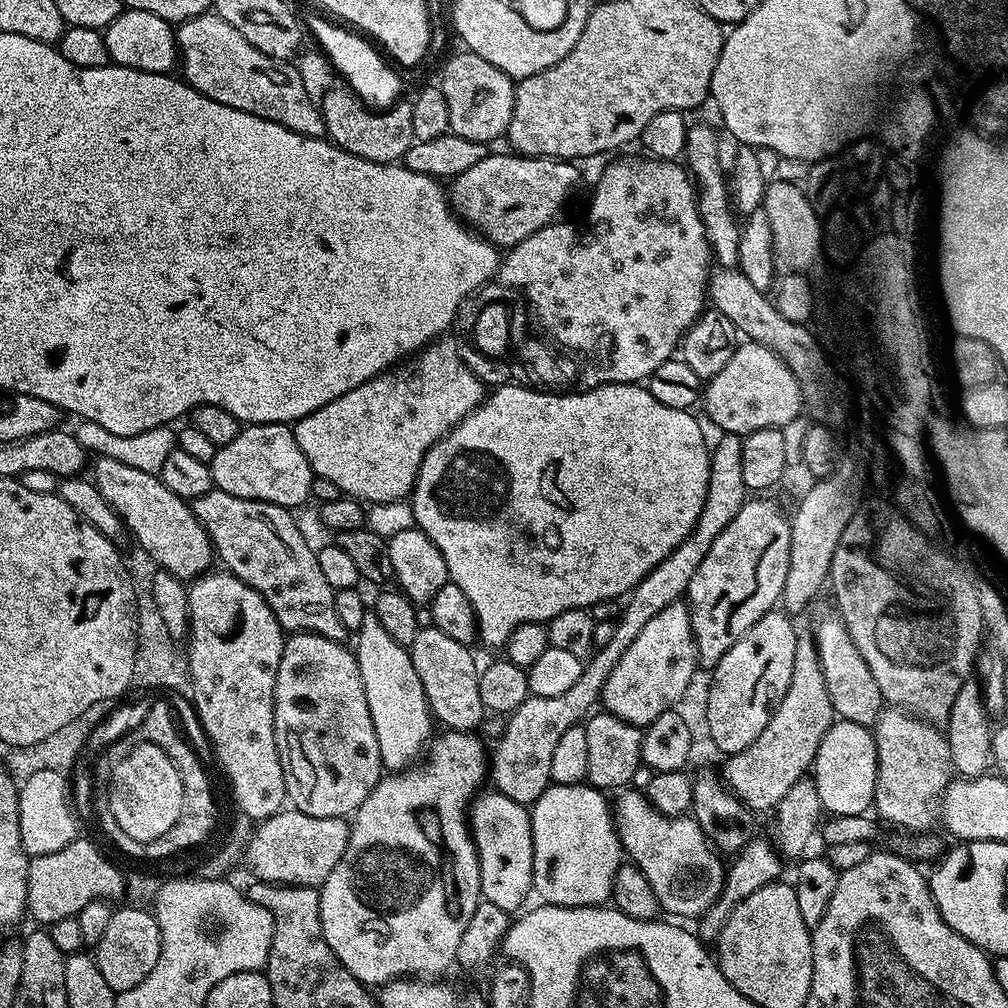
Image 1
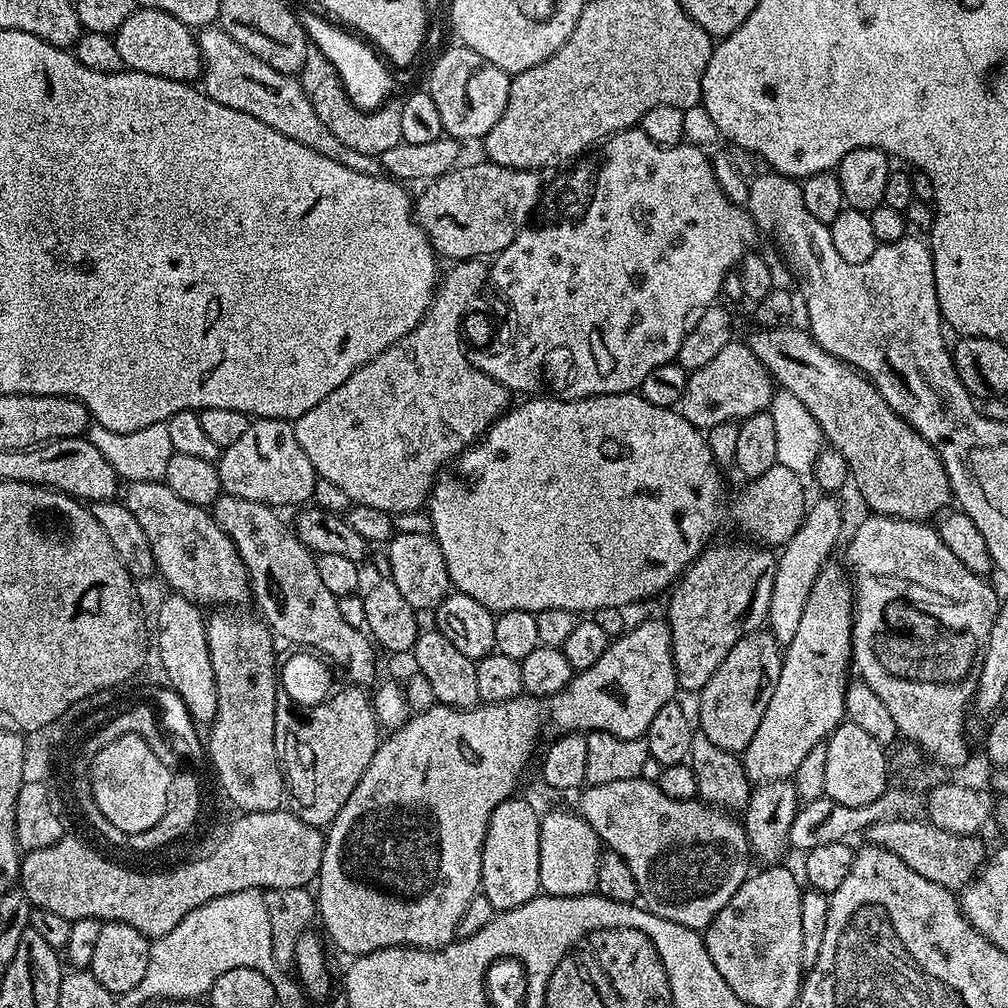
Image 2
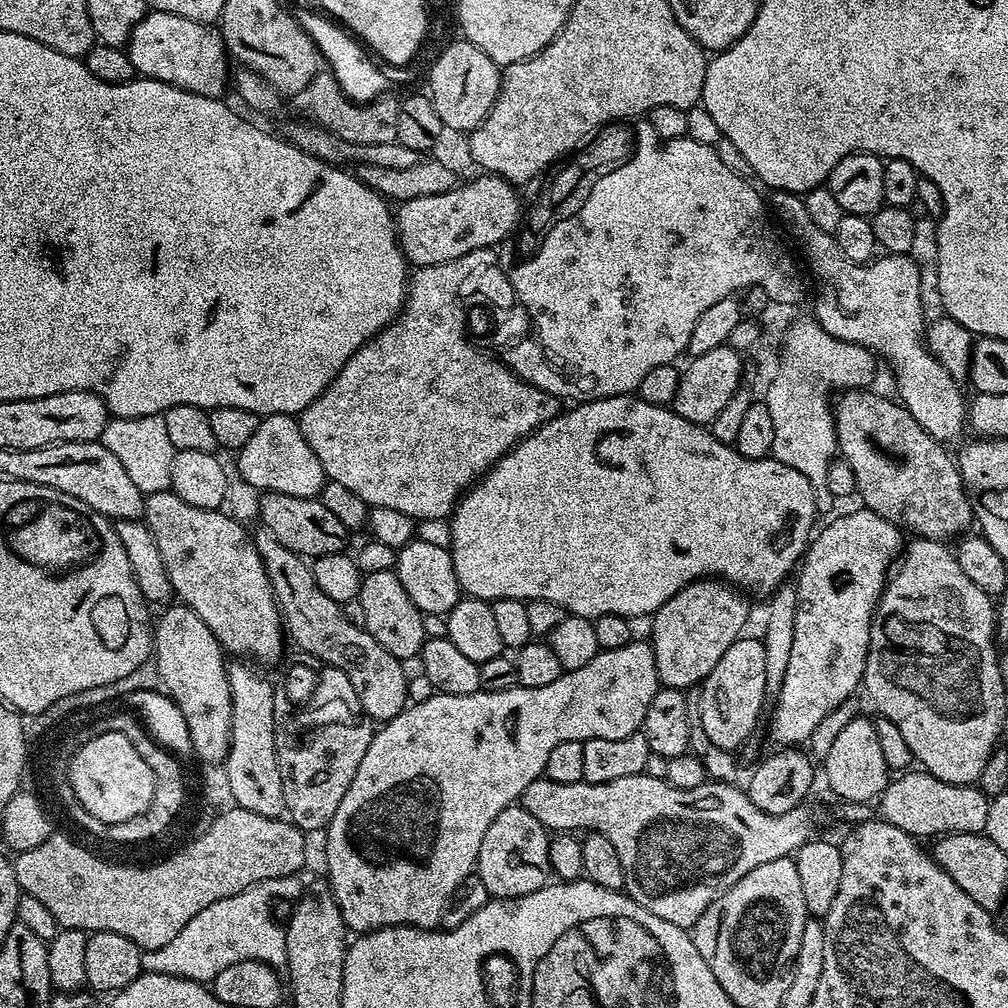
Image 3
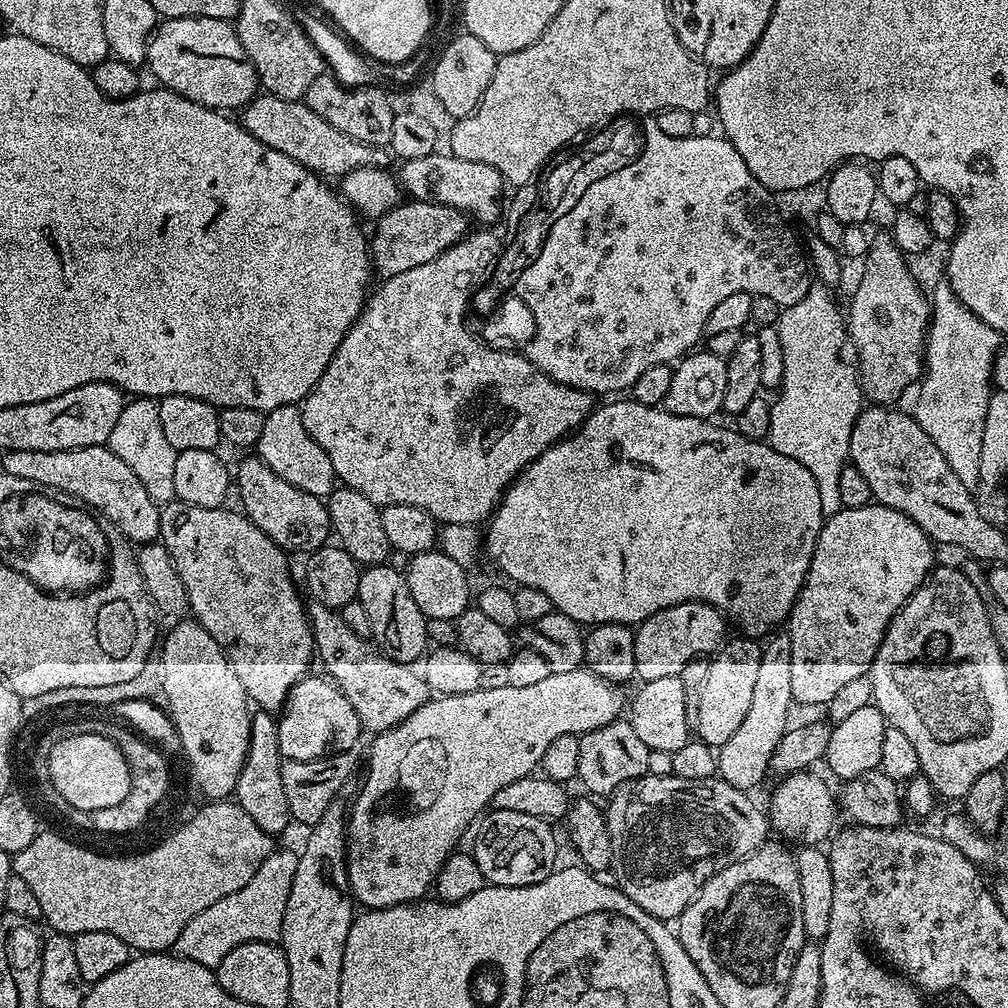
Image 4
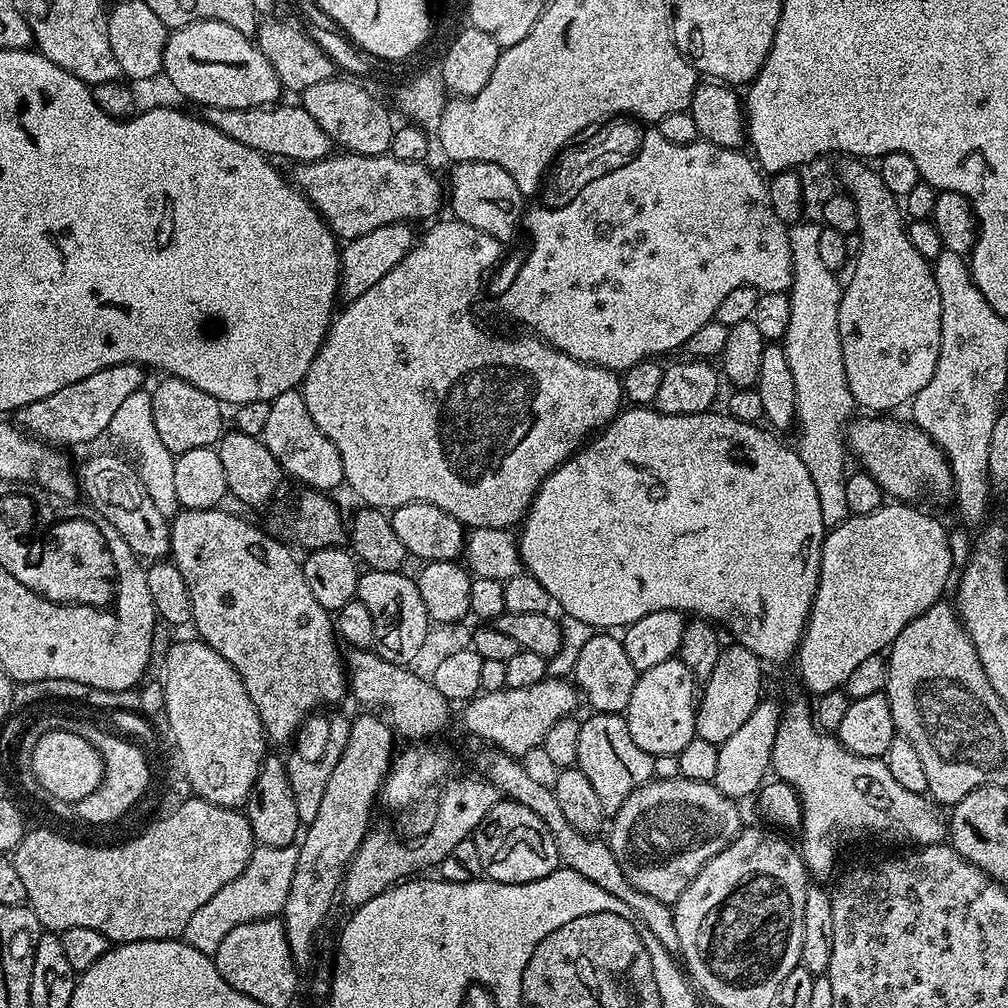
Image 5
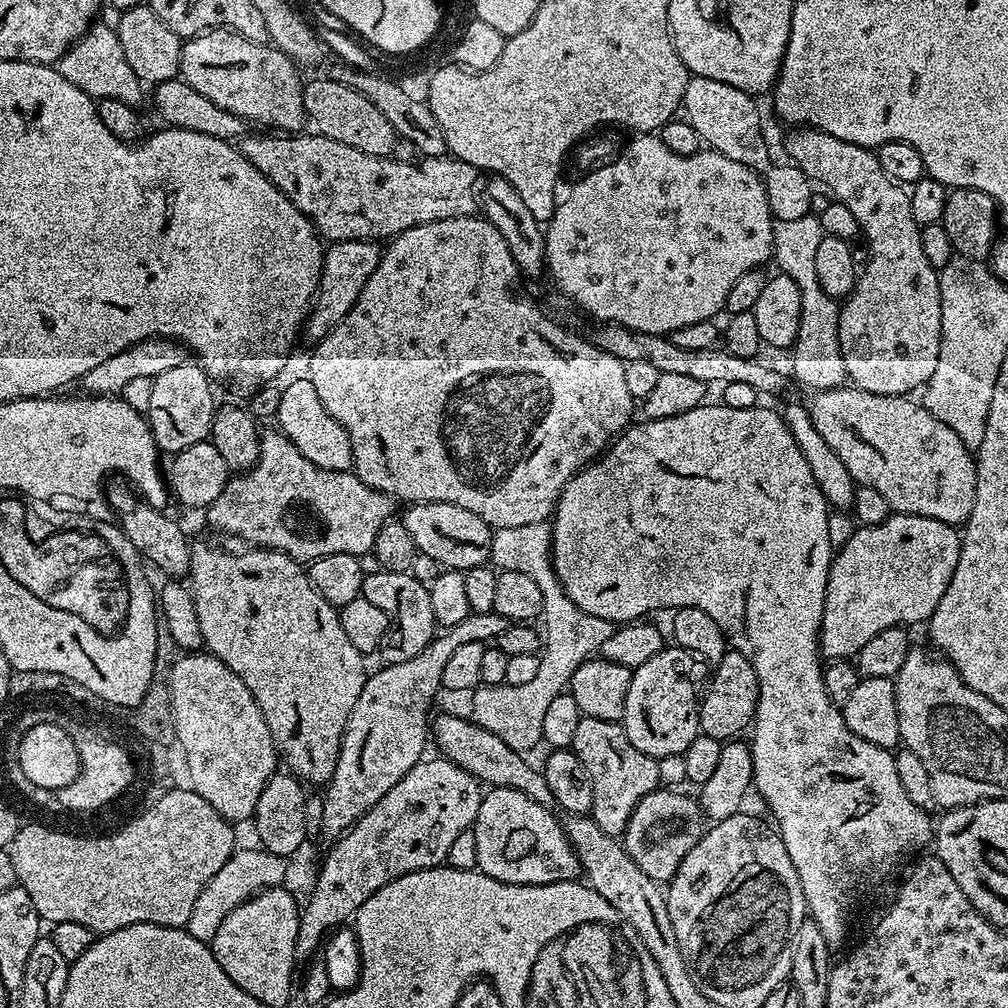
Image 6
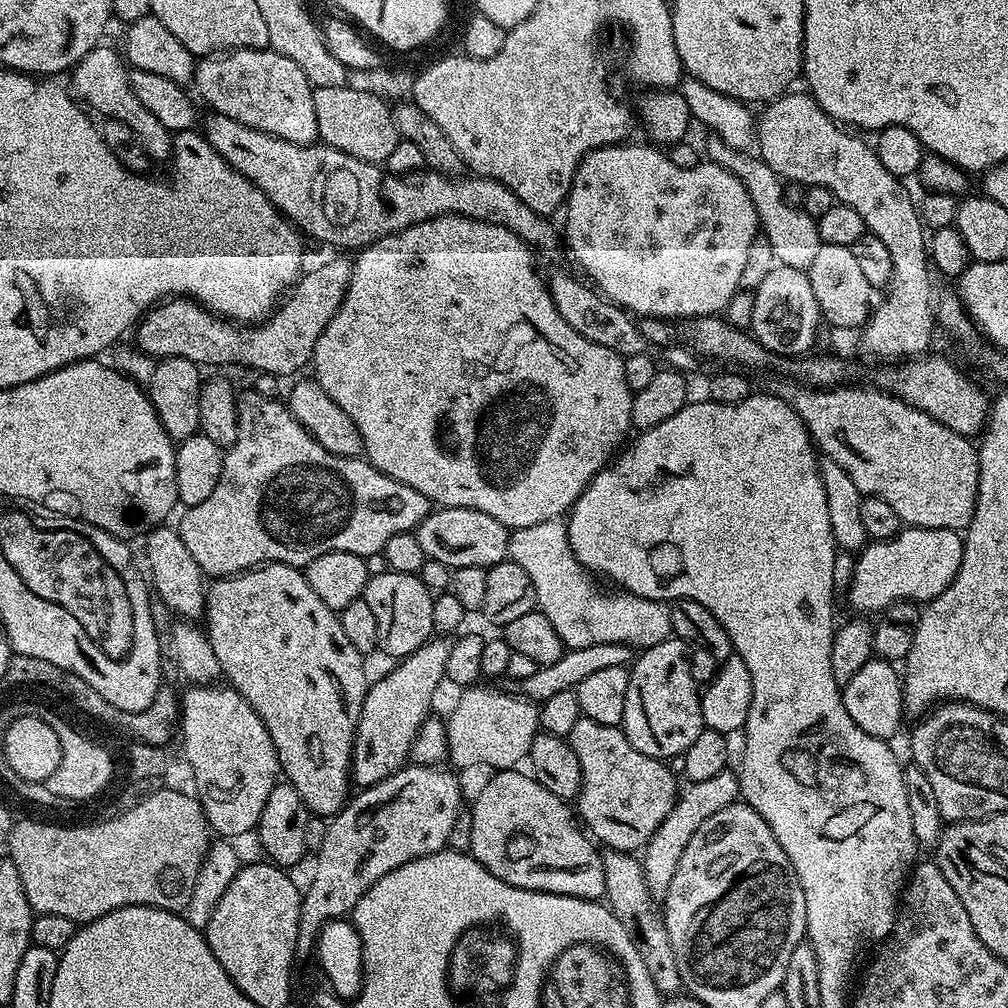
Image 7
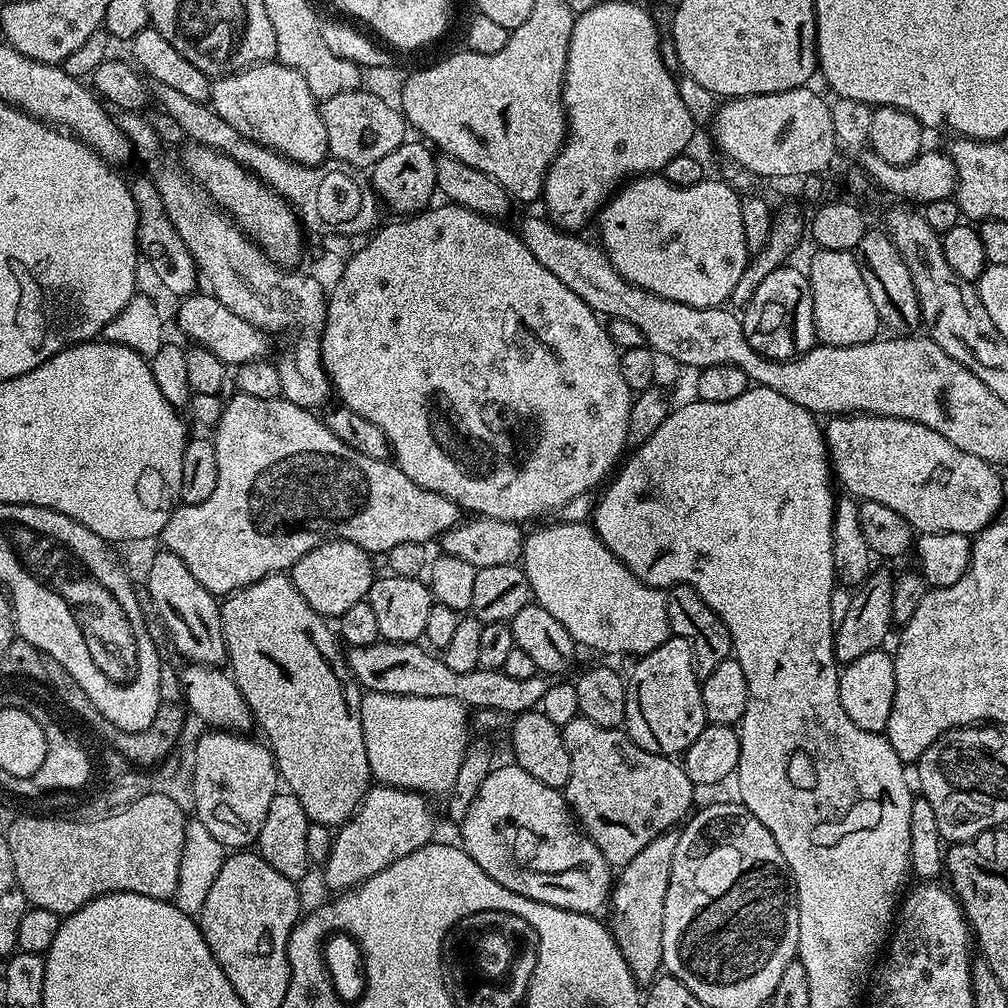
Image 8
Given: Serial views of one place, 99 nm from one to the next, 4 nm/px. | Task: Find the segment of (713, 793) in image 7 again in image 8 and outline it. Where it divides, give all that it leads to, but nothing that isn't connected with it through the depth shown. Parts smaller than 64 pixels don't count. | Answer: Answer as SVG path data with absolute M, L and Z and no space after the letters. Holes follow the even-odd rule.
M675 831L664 832L658 838L654 838L650 846L638 850L632 861L619 869L610 893L612 935L616 937L630 970L640 982L657 979L662 968L664 899L670 886L672 863L678 840L679 835Z

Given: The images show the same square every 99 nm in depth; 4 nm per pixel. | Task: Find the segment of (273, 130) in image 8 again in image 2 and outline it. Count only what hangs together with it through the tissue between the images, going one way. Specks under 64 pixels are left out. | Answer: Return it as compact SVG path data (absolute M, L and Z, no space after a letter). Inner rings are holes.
M137 7L114 33L125 69L167 80L196 82L202 76L200 41L188 25L157 8Z

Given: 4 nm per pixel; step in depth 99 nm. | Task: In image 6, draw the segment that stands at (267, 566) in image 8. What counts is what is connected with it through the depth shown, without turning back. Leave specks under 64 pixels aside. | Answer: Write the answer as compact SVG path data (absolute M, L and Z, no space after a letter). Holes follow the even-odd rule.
M273 430L273 432L265 431L261 435L260 453L254 462L254 466L248 469L247 472L229 475L222 494L218 494L218 498L214 498L214 502L206 509L206 516L208 516L209 526L214 531L225 532L228 536L237 536L238 539L245 540L245 545L270 548L274 552L286 553L291 560L311 562L322 558L326 554L350 554L351 556L359 556L361 558L367 557L378 538L378 530L382 530L382 526L393 519L392 504L394 505L393 497L387 496L384 492L374 490L370 486L366 486L364 482L356 477L355 471L335 472L334 470L322 470L318 466L314 466L314 462L310 462L308 458L302 458L302 454L298 454L298 448L285 438L283 432Z

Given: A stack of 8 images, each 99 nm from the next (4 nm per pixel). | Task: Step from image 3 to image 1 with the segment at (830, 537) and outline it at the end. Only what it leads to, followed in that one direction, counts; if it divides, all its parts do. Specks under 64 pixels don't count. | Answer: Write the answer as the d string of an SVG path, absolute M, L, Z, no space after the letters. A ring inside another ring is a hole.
M801 635L794 646L794 672L790 674L786 694L776 705L770 722L766 722L766 730L762 730L762 734L758 734L744 752L736 752L723 761L724 783L753 813L775 809L776 804L789 793L790 786L809 775L816 762L818 746L833 719L830 694L816 653L816 641L811 635Z

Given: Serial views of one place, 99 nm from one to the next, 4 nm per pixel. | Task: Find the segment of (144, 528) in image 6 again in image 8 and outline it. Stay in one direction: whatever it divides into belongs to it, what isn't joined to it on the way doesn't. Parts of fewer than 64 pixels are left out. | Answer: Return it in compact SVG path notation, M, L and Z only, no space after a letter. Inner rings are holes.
M167 550L157 551L154 566L150 566L146 587L148 587L147 599L152 601L162 614L185 661L209 666L220 666L225 663L228 651L217 597L208 592L206 586L198 582L198 578L194 578L194 574L188 569L186 562L178 558L178 554Z

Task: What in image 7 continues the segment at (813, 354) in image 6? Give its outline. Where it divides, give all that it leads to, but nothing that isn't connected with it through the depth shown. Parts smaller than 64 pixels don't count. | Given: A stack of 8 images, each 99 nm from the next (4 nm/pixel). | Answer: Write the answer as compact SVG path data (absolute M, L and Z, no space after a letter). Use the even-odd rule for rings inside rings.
M712 134L704 145L704 154L709 163L728 169L744 186L754 203L759 216L762 234L773 247L776 260L787 268L807 269L814 255L820 249L820 236L817 234L817 219L796 208L786 195L783 181L776 172L770 170L767 163L753 153L736 150L724 143L721 137Z

